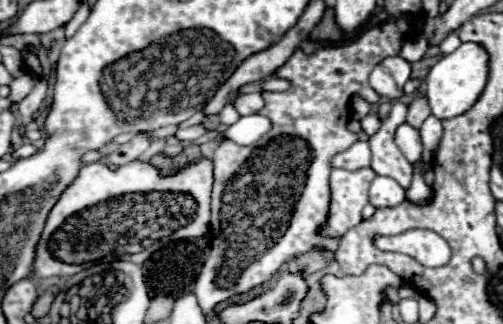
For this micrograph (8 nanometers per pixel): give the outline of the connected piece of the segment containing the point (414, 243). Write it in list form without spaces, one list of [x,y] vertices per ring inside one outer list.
[[[408,230],[398,236],[376,236],[372,242],[380,250],[408,254],[424,266],[444,266],[450,260],[450,246],[432,230]]]

